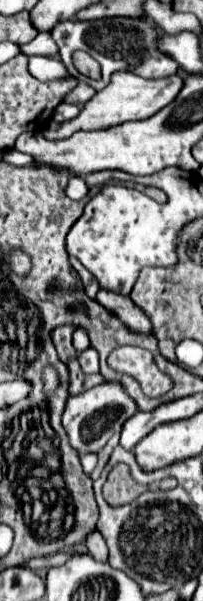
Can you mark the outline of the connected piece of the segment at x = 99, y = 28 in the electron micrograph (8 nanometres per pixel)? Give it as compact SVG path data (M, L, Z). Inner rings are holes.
M113 16L113 18L101 18L101 20L91 20L91 22L79 22L79 20L65 20L59 22L53 28L53 40L59 46L59 54L61 54L61 62L65 64L65 68L71 72L73 78L87 82L89 86L93 86L97 92L103 90L109 84L109 78L119 72L119 70L129 70L141 78L165 78L177 72L179 64L173 58L167 58L167 54L163 54L159 50L159 28L153 20L149 18L127 18L127 16ZM75 50L85 50L89 52L99 64L101 64L101 74L103 80L95 82L85 78L83 74L79 74L71 62L71 54Z

